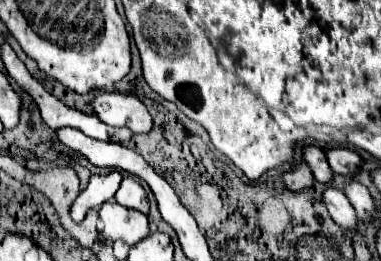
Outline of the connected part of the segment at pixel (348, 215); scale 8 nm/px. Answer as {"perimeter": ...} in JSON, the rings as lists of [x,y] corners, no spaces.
{"perimeter":[[[325,187],[321,193],[321,201],[325,203],[329,215],[333,217],[333,221],[337,225],[341,225],[343,229],[357,227],[357,215],[355,215],[351,203],[347,201],[347,197],[343,195],[343,191],[339,191],[335,187]]]}

